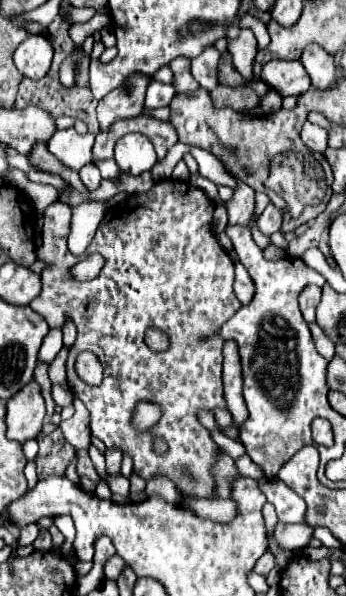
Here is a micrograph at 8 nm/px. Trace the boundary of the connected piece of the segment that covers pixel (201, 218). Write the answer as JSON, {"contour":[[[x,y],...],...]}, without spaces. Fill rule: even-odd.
{"contour":[[[164,179],[152,185],[152,191],[144,195],[128,195],[122,203],[108,207],[98,231],[86,249],[84,255],[100,253],[106,259],[100,275],[92,281],[80,283],[70,277],[72,265],[80,261],[68,251],[68,233],[70,233],[70,205],[52,203],[44,211],[44,227],[42,227],[42,247],[38,249],[38,259],[46,261],[50,267],[42,273],[42,293],[30,303],[30,307],[44,315],[50,327],[62,327],[62,319],[72,319],[78,337],[76,343],[68,351],[66,373],[68,383],[72,385],[76,397],[90,411],[92,433],[104,441],[106,447],[120,447],[134,459],[134,471],[142,479],[150,479],[154,475],[166,475],[178,487],[178,491],[186,497],[214,497],[214,479],[208,469],[214,463],[214,455],[218,453],[216,443],[210,439],[208,429],[200,425],[196,419],[196,411],[200,407],[214,409],[224,407],[222,397],[222,343],[220,327],[240,309],[240,301],[234,295],[234,263],[218,245],[214,231],[210,229],[214,215],[214,203],[206,197],[202,189],[186,181]],[[156,325],[170,335],[170,349],[164,353],[154,353],[144,345],[144,331]],[[92,351],[102,367],[104,381],[100,387],[90,387],[78,379],[74,371],[74,361],[78,353]],[[150,401],[162,409],[162,417],[158,427],[148,433],[134,431],[132,427],[132,411],[136,403]],[[154,437],[164,437],[168,443],[166,455],[156,455],[152,451]],[[184,471],[196,473],[196,477],[184,477]]]}

